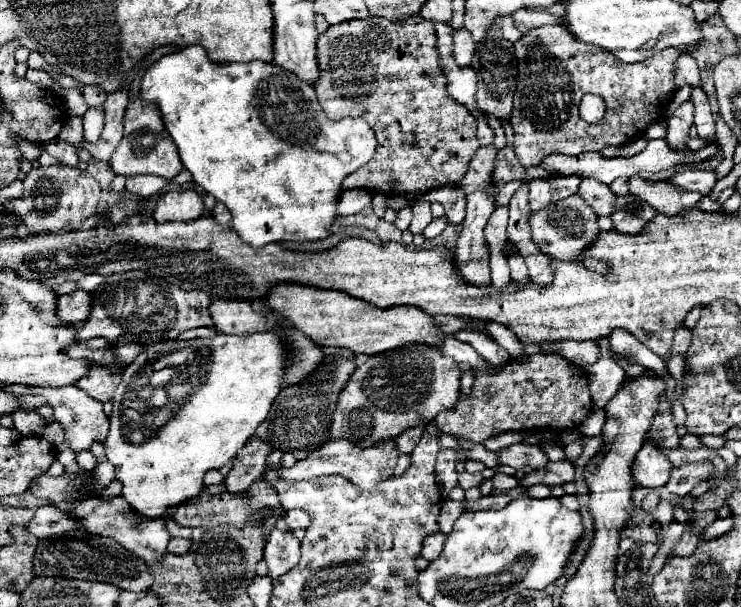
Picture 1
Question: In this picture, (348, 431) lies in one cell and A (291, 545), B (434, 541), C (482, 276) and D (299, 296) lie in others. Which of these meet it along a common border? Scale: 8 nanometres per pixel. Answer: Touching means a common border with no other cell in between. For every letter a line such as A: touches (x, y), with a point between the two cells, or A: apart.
A: apart
B: apart
C: apart
D: touches (407, 345)

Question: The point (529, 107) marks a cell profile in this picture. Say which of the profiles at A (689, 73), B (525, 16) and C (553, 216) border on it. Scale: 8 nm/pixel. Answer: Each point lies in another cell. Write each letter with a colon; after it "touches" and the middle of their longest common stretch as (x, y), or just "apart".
A: touches (673, 70)
B: touches (544, 26)
C: apart

